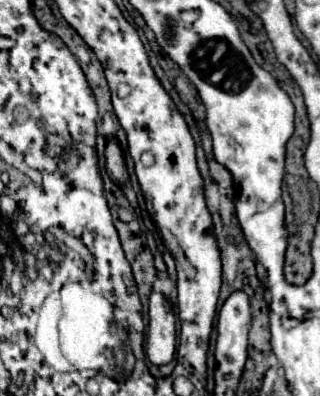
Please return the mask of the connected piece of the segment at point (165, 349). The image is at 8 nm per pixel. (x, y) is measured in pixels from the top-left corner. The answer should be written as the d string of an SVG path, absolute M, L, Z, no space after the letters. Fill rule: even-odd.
M152 292L150 296L150 322L145 338L145 353L156 366L168 364L176 352L176 316L168 300Z

